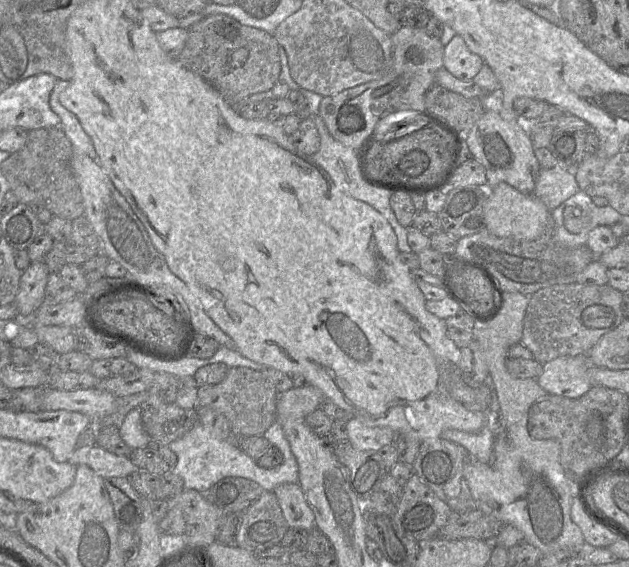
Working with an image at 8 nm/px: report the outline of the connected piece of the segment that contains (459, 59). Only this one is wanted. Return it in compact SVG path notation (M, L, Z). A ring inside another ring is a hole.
M458 34L444 46L444 68L462 81L473 80L484 64L483 59L471 52Z

